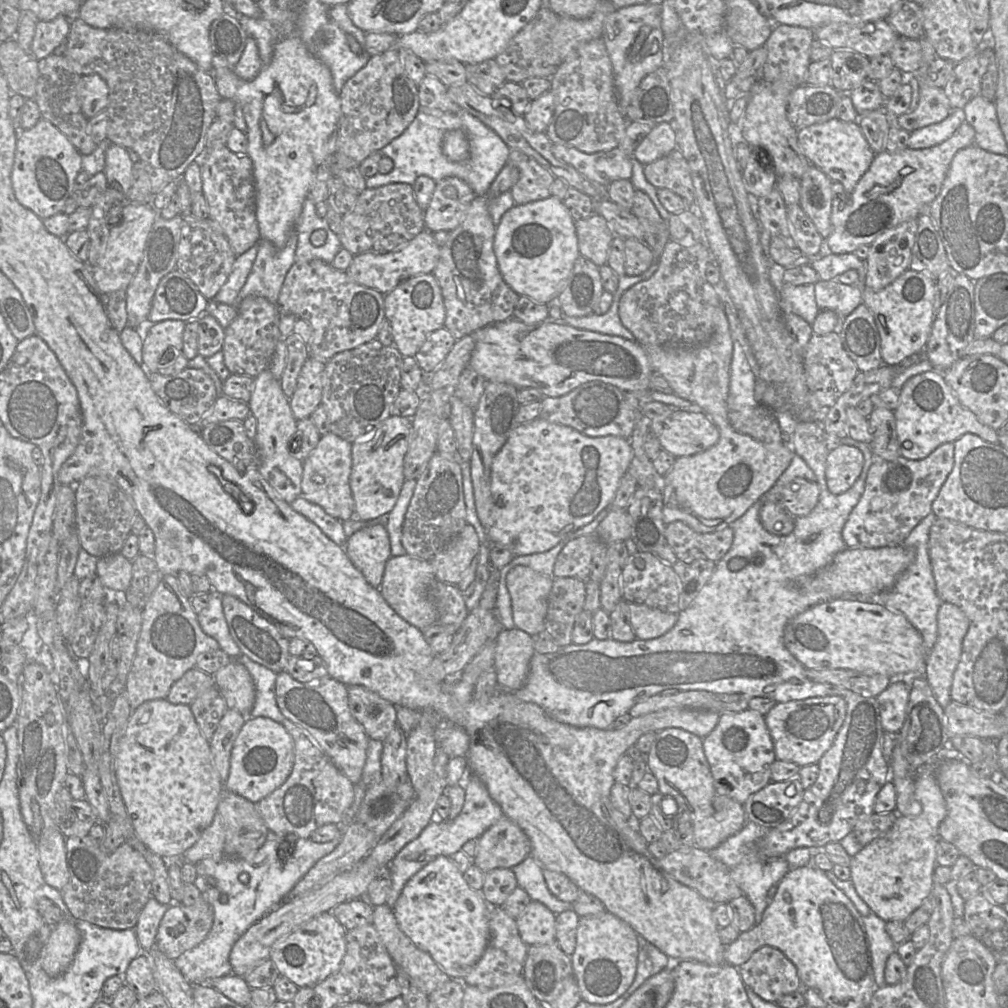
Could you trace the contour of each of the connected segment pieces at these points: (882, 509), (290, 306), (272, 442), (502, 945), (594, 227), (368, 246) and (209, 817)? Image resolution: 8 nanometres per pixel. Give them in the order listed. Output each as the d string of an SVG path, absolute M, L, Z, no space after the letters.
M944 443L929 456L921 460L908 460L902 456L894 461L876 459L871 465L865 483L865 490L854 507L842 531L847 548L882 548L901 545L912 529L929 513L954 466L954 443Z
M321 259L295 261L286 274L277 305L281 314L304 319L312 327L309 357L324 363L340 352L376 339L385 319L382 293L353 282L347 272L337 270Z
M265 369L254 377L254 389L247 404L257 420L254 442L259 454L258 471L278 496L290 504L302 494L303 474L303 461L291 454L290 450L290 442L297 430L298 421L292 413L290 399L284 394L280 380L275 379L269 369Z
M488 904L488 925L490 930L488 944L481 958L461 980L464 985L492 989L512 985L523 977L529 946L519 935L516 919L502 907Z
M593 213L587 218L576 220L575 228L580 255L598 267L607 264L615 236L608 222L601 215Z
M391 183L366 189L358 196L352 212L342 218L340 242L352 255L385 254L408 243L425 229L424 210L415 199L413 187L406 183Z
M166 698L149 700L132 710L115 762L121 796L137 837L155 854L167 860L183 859L186 850L212 823L223 789L209 741L203 736L188 704L172 704Z

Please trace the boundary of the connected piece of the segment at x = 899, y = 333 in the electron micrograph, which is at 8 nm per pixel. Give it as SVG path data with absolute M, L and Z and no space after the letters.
M907 269L885 288L875 291L867 286L862 289L862 302L874 316L881 338L881 356L885 365L901 365L907 358L922 350L929 339L935 318L934 299L936 280L926 273Z

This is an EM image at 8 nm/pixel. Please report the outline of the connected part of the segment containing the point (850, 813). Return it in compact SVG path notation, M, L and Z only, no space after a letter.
M851 691L846 702L846 718L833 745L818 762L819 775L815 783L805 790L803 800L796 811L784 823L770 830L756 842L759 856L771 860L785 855L796 848L824 848L828 843L838 843L855 825L874 813L877 794L890 778L889 761L882 754L884 734L879 704L876 697L862 696Z

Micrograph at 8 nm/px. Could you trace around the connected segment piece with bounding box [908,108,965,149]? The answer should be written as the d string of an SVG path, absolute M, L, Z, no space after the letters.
M964 108L953 109L948 117L941 122L910 132L908 147L911 149L924 149L936 146L950 138L964 121Z

